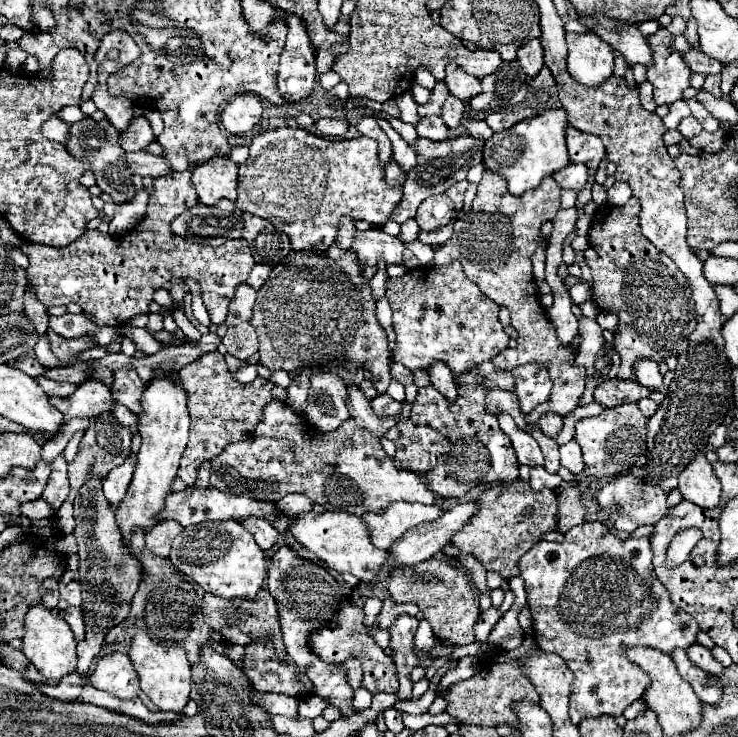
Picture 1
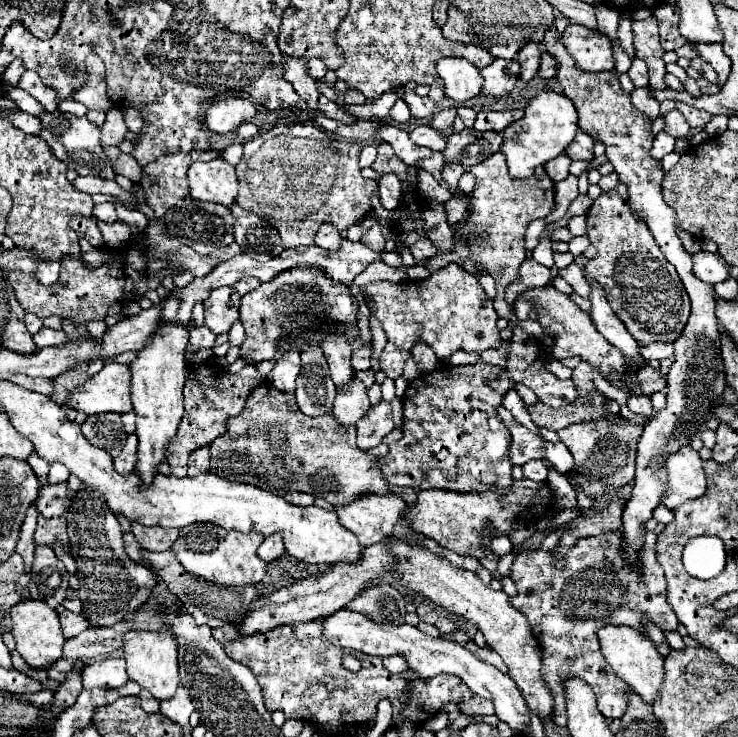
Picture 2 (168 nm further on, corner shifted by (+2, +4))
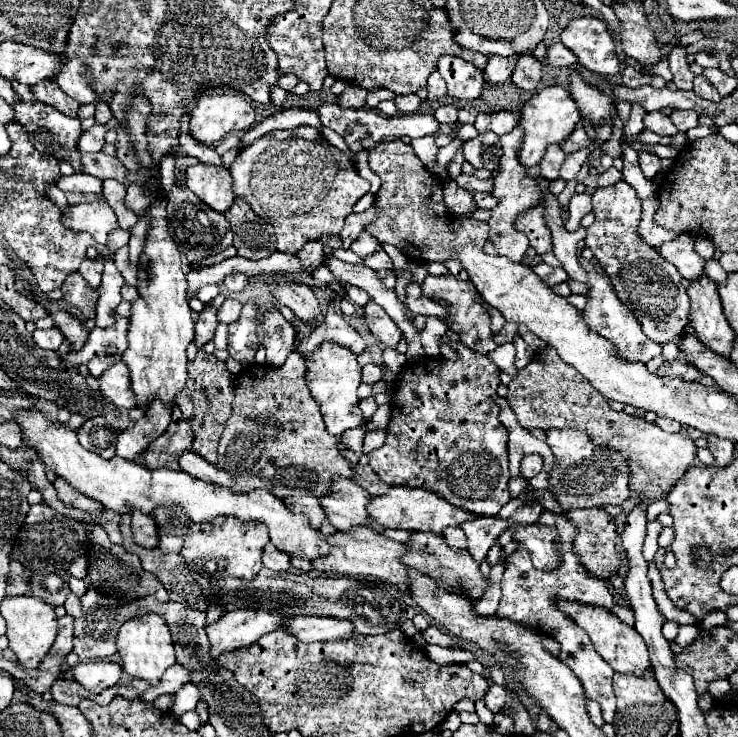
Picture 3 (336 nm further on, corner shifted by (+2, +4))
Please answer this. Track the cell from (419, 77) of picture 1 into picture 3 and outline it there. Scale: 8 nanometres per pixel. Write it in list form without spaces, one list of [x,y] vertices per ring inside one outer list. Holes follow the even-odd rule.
[[[379,87],[379,89],[373,89],[371,91],[371,99],[367,99],[369,101],[369,107],[377,107],[381,101],[385,101],[385,99],[395,99],[395,95],[389,91],[389,89],[385,89],[385,87]]]

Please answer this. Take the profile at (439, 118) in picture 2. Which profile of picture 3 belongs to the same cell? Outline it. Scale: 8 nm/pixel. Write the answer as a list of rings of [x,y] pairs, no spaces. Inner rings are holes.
[[[443,105],[435,111],[435,119],[439,123],[447,123],[447,125],[453,125],[457,123],[457,107],[451,107],[451,105]]]

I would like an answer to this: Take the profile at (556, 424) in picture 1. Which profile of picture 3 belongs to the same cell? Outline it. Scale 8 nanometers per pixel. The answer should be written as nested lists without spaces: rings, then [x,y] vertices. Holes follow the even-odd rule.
[[[553,347],[537,351],[533,361],[519,369],[509,383],[507,403],[525,429],[581,429],[595,445],[619,451],[629,465],[629,489],[641,501],[665,499],[673,485],[695,461],[695,443],[689,435],[667,433],[643,417],[617,413],[609,407],[607,399],[579,373],[569,367]]]

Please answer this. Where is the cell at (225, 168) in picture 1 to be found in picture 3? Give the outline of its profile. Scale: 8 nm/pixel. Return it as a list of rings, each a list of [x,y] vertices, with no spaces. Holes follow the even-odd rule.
[[[199,163],[195,167],[187,167],[185,185],[209,207],[223,213],[233,205],[235,193],[231,189],[231,173],[223,167]]]

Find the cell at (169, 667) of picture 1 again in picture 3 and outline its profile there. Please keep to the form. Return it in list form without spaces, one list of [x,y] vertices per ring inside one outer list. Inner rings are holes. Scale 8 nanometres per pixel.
[[[145,613],[123,623],[117,635],[117,653],[123,659],[123,669],[131,677],[143,679],[149,685],[157,685],[161,675],[175,663],[175,649],[169,627],[157,613]]]

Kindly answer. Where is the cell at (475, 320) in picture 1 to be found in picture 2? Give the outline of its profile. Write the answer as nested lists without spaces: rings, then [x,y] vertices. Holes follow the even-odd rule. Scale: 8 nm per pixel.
[[[451,263],[423,281],[377,281],[361,287],[373,295],[375,317],[381,321],[387,339],[399,349],[411,351],[417,343],[427,343],[439,359],[449,359],[455,351],[485,351],[501,347],[497,311],[475,275]]]

